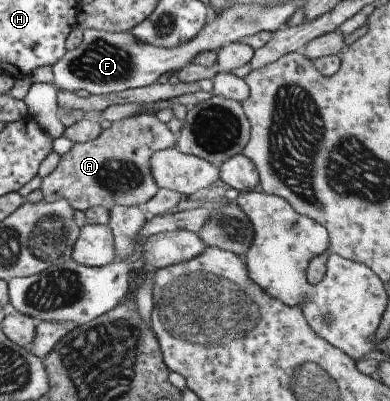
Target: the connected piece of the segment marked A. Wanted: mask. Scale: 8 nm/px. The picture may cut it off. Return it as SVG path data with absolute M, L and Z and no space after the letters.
M137 114L121 121L113 122L110 127L98 130L89 141L77 142L69 151L60 155L58 164L41 178L39 191L44 202L65 200L74 211L85 211L92 207L104 207L108 210L113 206L138 206L153 197L158 190L151 174L148 172L148 161L154 151L164 150L173 145L173 134L168 127L154 115Z

